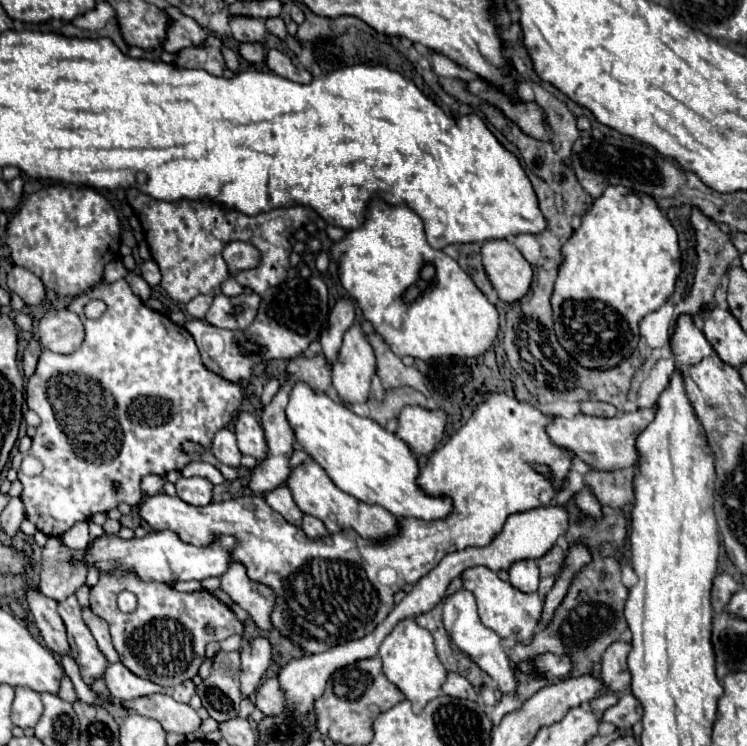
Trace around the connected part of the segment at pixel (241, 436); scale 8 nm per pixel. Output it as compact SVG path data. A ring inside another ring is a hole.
M238 412L236 414L234 432L236 432L238 448L242 454L250 454L256 460L262 460L266 456L264 432L262 432L258 420L250 412Z

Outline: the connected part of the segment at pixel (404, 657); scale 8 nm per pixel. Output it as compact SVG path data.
M412 618L400 620L396 624L396 628L380 644L378 656L382 658L386 678L392 684L396 684L402 690L402 694L412 702L414 712L422 712L424 706L440 694L440 686L446 680L446 668L440 664L436 656L430 632L426 628L420 628Z

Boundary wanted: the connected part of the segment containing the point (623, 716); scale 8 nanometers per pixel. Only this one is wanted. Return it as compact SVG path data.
M630 692L620 696L618 704L608 708L602 714L602 722L614 724L616 728L624 728L624 730L632 728L640 718L642 718L642 706L640 706L640 702Z

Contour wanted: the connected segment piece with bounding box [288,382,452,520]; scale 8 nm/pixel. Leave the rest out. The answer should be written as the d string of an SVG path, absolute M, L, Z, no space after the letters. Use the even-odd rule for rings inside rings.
M296 382L290 392L288 422L294 430L296 442L326 470L328 478L342 492L358 498L360 502L384 506L396 518L412 516L412 518L420 518L420 520L440 520L452 512L452 502L446 496L434 498L434 496L424 494L416 486L416 478L420 474L420 468L418 468L418 462L416 462L416 456L412 454L412 450L398 436L388 434L378 422L374 422L370 418L356 416L344 402L336 402L328 394L316 394L316 390L310 388L306 382Z

